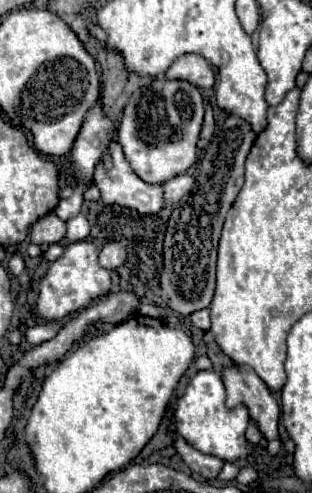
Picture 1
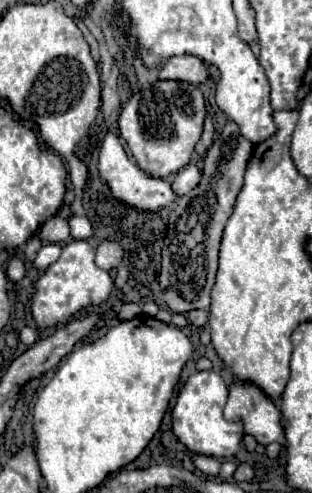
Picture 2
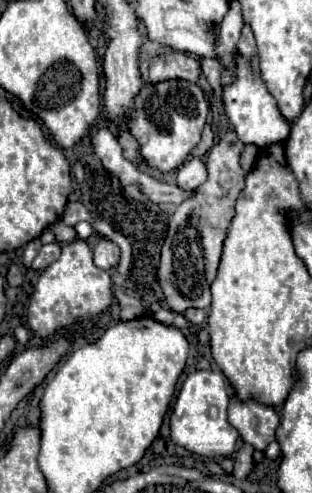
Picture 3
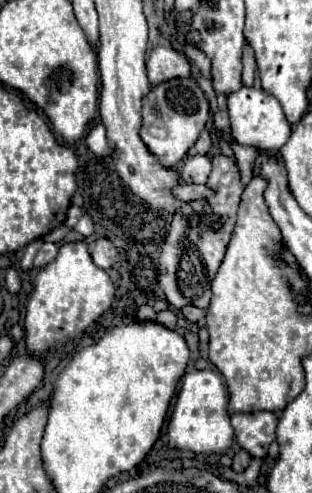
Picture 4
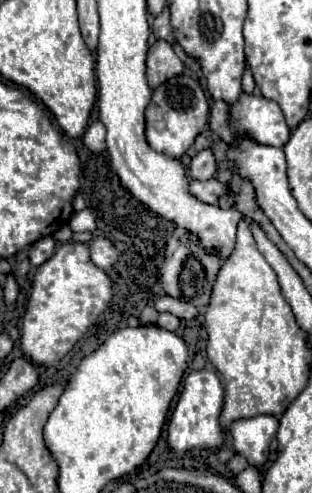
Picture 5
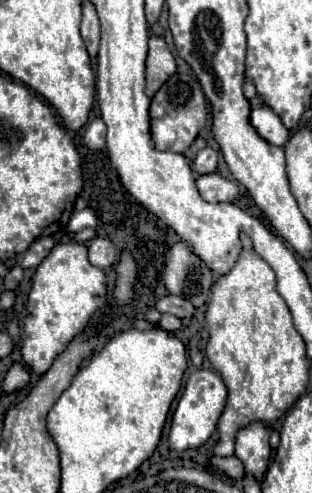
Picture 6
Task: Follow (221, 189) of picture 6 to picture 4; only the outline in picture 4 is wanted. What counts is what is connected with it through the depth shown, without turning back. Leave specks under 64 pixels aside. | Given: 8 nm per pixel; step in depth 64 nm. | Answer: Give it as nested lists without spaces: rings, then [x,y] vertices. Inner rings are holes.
[[[178,184],[172,190],[174,198],[178,198],[180,202],[192,202],[192,200],[204,200],[208,196],[212,196],[212,192],[208,192],[206,186],[202,184]]]

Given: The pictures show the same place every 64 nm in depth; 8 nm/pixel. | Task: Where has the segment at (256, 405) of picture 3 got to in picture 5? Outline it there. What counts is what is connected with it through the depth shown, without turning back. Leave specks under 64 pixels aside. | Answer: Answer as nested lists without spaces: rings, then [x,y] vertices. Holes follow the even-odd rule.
[[[260,414],[254,418],[234,420],[230,426],[232,442],[238,454],[242,454],[250,466],[262,468],[268,460],[268,448],[278,430],[278,418]]]

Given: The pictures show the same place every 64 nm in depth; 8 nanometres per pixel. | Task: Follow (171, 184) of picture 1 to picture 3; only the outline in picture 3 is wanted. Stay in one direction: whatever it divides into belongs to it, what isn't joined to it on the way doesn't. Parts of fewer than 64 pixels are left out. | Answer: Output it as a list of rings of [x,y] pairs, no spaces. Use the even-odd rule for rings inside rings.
[[[190,158],[188,162],[184,162],[176,178],[182,190],[196,190],[204,180],[206,180],[206,166],[200,158]]]

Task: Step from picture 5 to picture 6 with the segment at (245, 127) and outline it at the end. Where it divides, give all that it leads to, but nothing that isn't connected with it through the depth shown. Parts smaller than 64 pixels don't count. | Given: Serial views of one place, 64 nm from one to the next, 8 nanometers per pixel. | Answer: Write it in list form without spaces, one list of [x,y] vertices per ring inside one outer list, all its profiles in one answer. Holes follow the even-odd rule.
[[[250,104],[250,124],[258,136],[272,146],[284,146],[290,136],[290,130],[268,104]]]

